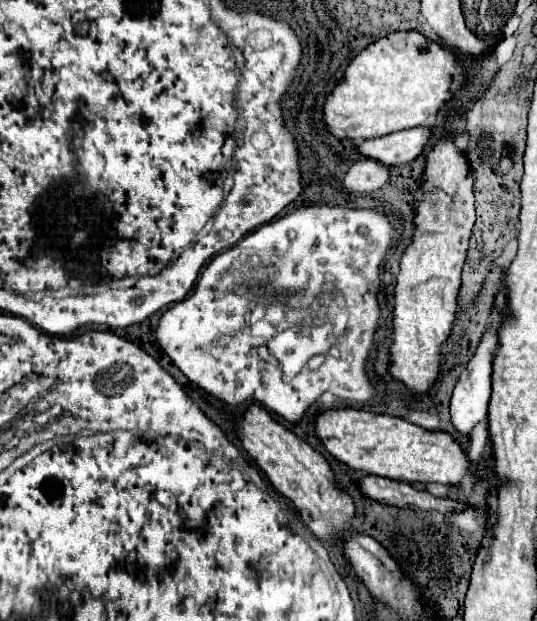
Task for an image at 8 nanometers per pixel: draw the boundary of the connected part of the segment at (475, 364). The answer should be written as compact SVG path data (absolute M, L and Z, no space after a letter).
M500 316L496 318L496 322L486 328L482 340L480 340L480 346L474 354L474 358L466 364L460 380L456 382L456 388L454 388L454 394L452 394L452 400L450 400L450 418L452 418L452 426L464 436L464 438L470 438L472 436L472 430L476 424L484 422L486 420L486 410L488 410L488 398L490 398L490 374L492 374L492 354L496 350L496 328L500 324Z

